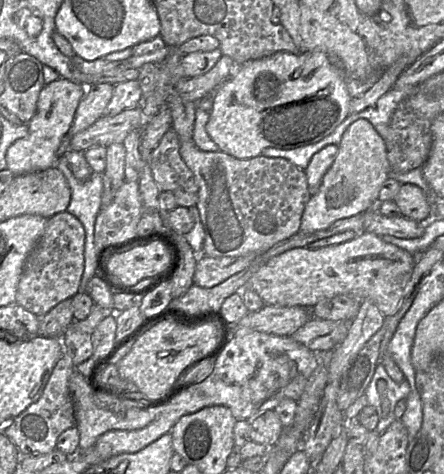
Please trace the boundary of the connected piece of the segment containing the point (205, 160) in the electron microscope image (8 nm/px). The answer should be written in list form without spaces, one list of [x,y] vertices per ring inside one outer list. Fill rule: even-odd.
[[[193,141],[180,142],[179,151],[198,185],[196,207],[204,228],[204,255],[264,253],[300,231],[302,213],[312,195],[305,172],[290,161],[262,155],[237,159],[221,151],[201,151]]]

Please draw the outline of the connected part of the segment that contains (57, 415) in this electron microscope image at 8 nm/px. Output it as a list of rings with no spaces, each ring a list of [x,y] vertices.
[[[63,356],[55,365],[38,401],[2,427],[1,430],[16,445],[21,456],[41,456],[50,453],[56,449],[59,435],[76,426],[74,404],[69,390],[69,378],[75,367],[68,357]]]

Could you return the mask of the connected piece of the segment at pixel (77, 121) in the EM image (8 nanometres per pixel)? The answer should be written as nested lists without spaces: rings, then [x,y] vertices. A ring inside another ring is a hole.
[[[98,84],[86,87],[85,95],[76,109],[74,120],[67,133],[68,136],[73,137],[86,130],[103,117],[104,111],[112,98],[114,85]]]

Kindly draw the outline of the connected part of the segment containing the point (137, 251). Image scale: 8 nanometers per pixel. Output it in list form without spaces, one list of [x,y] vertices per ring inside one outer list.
[[[154,241],[114,255],[108,262],[108,270],[119,282],[133,285],[145,277],[162,273],[170,261],[169,248]]]

